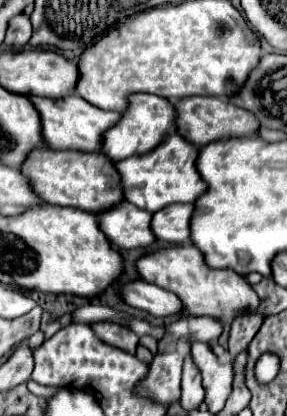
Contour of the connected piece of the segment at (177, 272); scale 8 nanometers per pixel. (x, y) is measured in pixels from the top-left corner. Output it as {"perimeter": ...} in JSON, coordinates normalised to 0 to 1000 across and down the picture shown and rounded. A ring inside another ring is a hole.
{"perimeter":[[[669,584],[613,589],[613,594],[585,594],[585,599],[557,599],[523,613],[502,613],[481,627],[481,651],[502,675],[551,680],[557,690],[613,704],[641,724],[648,757],[676,757],[676,762],[725,757],[725,762],[801,772],[822,757],[892,748],[906,733],[906,714],[878,695],[878,685],[857,675],[857,666],[801,647],[725,642],[704,603],[690,603],[690,594],[669,594]]]}

